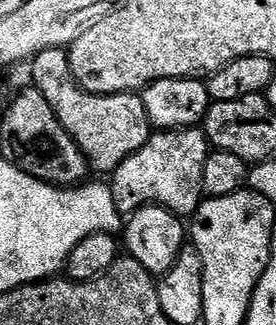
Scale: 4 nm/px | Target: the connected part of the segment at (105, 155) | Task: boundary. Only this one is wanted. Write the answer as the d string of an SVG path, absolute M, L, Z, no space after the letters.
M50 48L37 54L29 64L31 67L30 83L41 94L45 94L45 102L53 106L53 114L65 126L65 130L73 138L73 142L83 151L88 165L104 174L110 174L125 162L145 142L149 142L153 129L149 122L149 114L145 114L145 102L142 95L133 92L98 96L87 92L71 77L71 67L67 61L67 48Z

